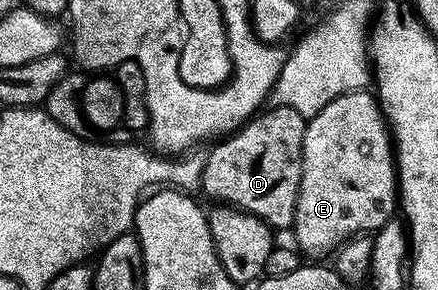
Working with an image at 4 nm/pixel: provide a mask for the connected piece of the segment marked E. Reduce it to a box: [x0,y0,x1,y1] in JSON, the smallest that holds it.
[293,91,396,253]

